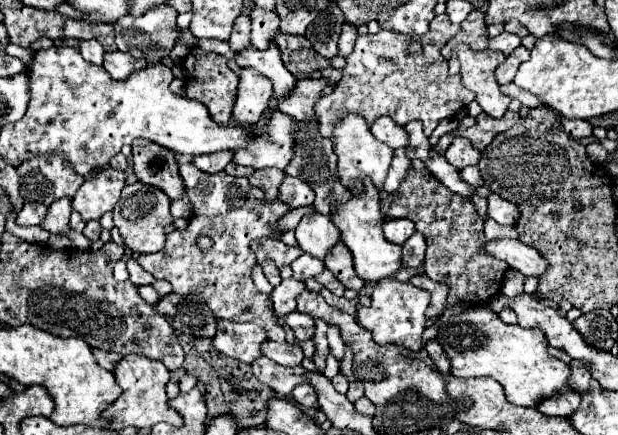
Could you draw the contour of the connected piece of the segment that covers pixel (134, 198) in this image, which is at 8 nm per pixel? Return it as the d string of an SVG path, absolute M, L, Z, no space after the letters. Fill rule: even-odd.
M133 183L133 185L125 185L121 199L117 201L115 209L113 209L113 219L115 219L115 227L119 229L125 245L135 251L135 253L155 253L161 251L165 245L165 233L173 223L173 215L169 211L171 201L165 197L163 191L151 187L151 185L143 185L143 183Z

